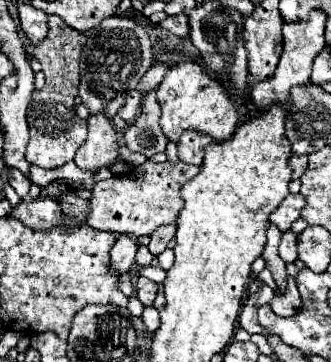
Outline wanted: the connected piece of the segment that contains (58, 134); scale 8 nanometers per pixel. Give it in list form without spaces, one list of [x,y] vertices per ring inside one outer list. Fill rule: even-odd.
[[[49,17],[47,37],[35,45],[33,57],[41,63],[45,73],[45,87],[33,93],[33,99],[27,107],[29,121],[29,145],[27,161],[43,169],[55,169],[73,161],[77,149],[87,137],[87,121],[75,113],[75,97],[79,87],[79,57],[85,47],[85,35],[65,25],[61,17]]]

